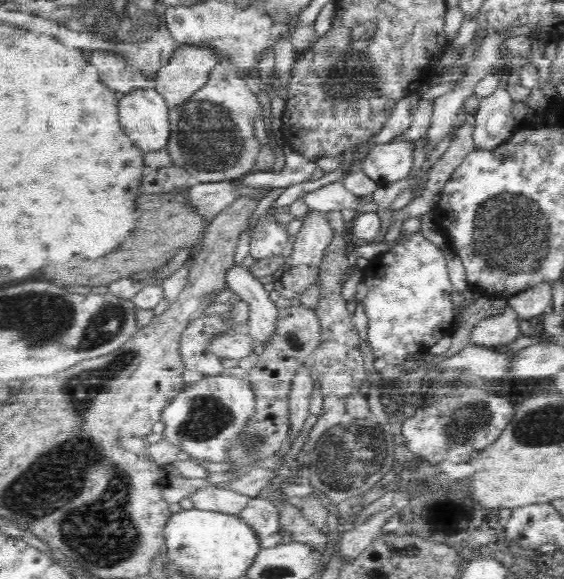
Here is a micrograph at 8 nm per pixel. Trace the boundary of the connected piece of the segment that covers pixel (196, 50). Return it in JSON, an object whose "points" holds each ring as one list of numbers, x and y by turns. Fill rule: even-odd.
{"points":[[178,44,165,65,158,69,156,91,164,97,168,108,173,109,207,85,211,71,219,61,219,55,212,45]]}

